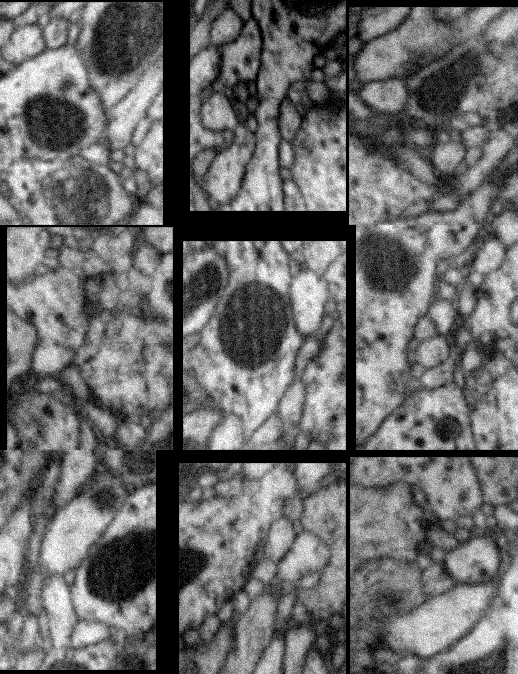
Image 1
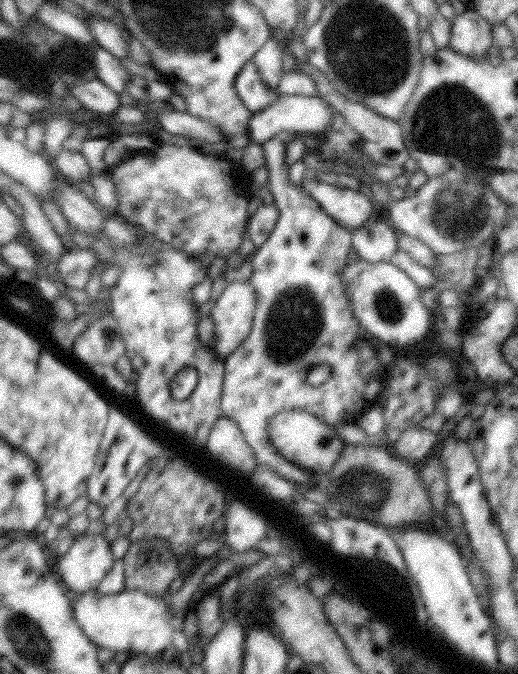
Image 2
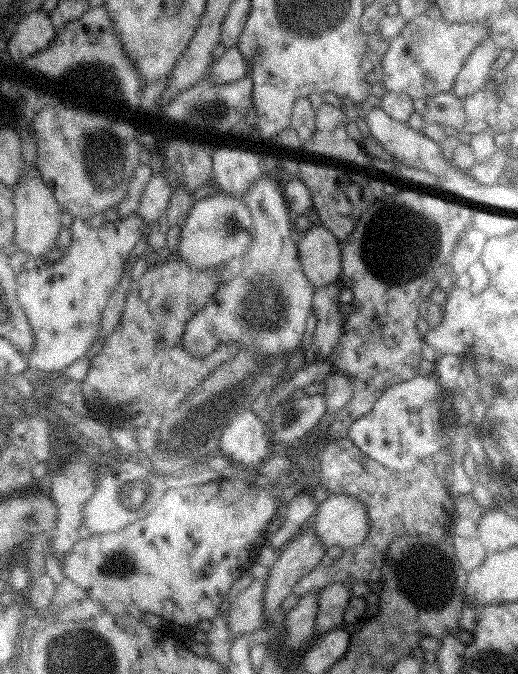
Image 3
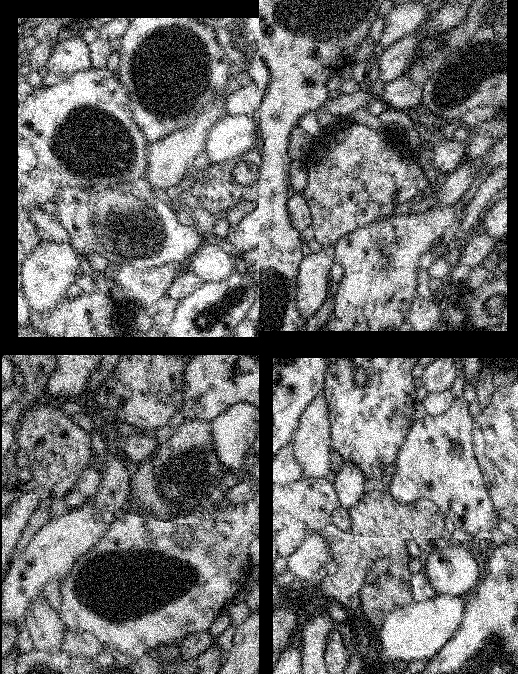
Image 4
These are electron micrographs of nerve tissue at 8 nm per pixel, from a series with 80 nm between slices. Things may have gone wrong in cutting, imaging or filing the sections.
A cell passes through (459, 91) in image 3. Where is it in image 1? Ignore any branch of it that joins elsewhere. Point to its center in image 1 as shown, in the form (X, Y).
(503, 28)

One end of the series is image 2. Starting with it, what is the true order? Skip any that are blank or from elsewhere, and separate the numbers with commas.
2, 4, 1, 3

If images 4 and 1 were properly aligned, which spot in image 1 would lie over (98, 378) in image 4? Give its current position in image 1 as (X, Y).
(80, 355)

